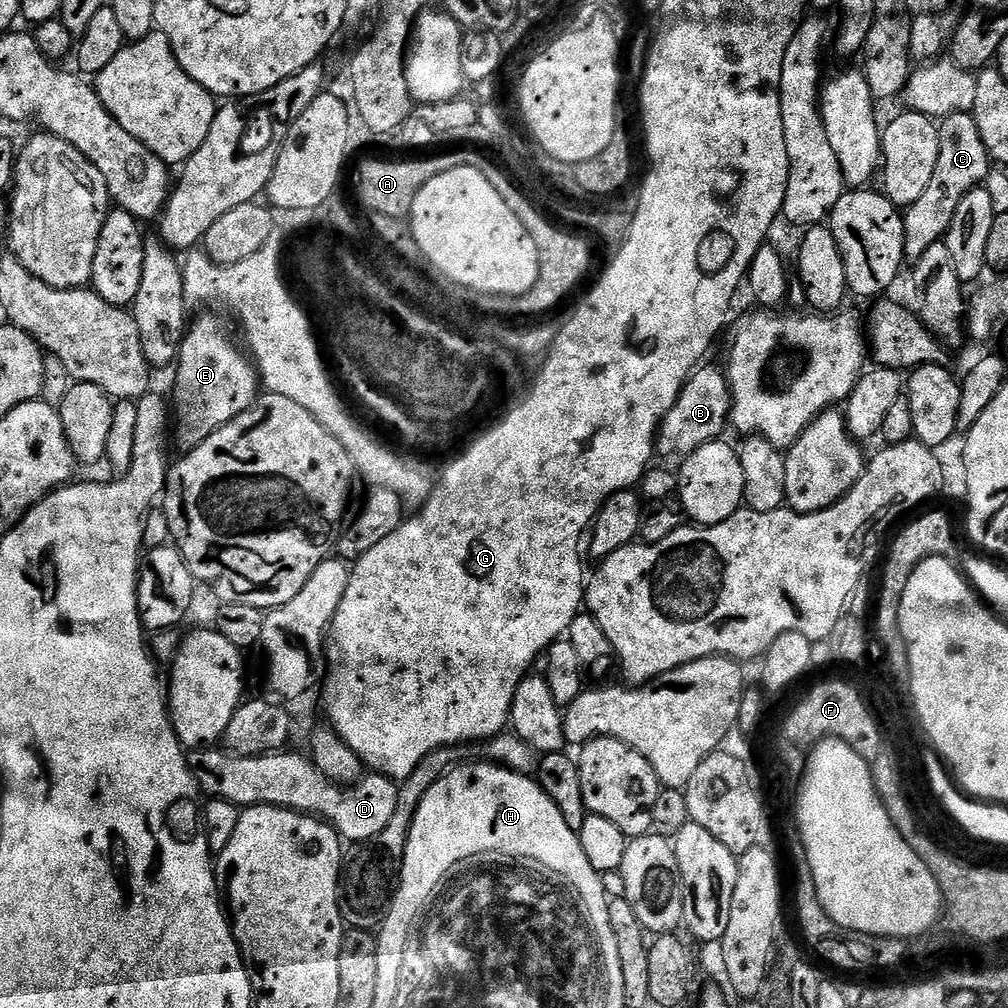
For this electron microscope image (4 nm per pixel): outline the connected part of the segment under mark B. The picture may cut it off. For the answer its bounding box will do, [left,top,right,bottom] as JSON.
[658,367,732,457]

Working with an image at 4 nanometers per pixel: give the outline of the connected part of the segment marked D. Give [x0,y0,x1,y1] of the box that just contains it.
[187,746,398,842]

